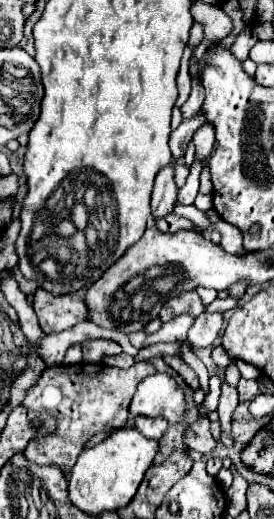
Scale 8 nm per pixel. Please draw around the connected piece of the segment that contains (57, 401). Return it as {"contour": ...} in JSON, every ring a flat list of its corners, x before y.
{"contour":[[134,362,130,368,110,368,106,364,74,364,74,366,52,366,46,368,40,380,28,390,24,407,34,412,50,412,56,420,52,434,31,439,24,451,27,460,40,465,56,464,70,470,76,464,84,444,98,432,122,428,128,422,128,406,136,392,136,386,156,368,150,362]]}

